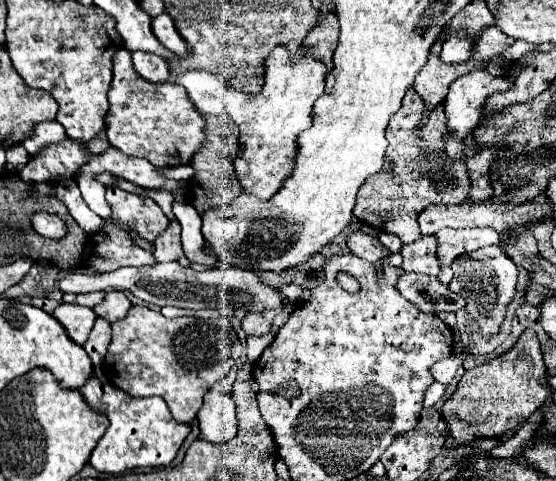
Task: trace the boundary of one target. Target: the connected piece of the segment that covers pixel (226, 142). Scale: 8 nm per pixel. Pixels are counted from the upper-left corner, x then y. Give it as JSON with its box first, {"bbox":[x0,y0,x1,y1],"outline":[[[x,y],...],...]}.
{"bbox":[187,115,241,213],"outline":[[[205,115],[205,119],[207,119],[207,137],[209,139],[195,153],[195,157],[189,163],[191,167],[195,167],[197,175],[189,181],[189,187],[187,187],[189,203],[199,213],[203,213],[209,207],[227,205],[237,195],[241,195],[241,187],[239,187],[239,181],[235,177],[235,171],[233,171],[233,159],[235,159],[235,155],[239,151],[239,143],[237,143],[239,129],[233,123],[233,119],[229,119],[229,115]]]}

